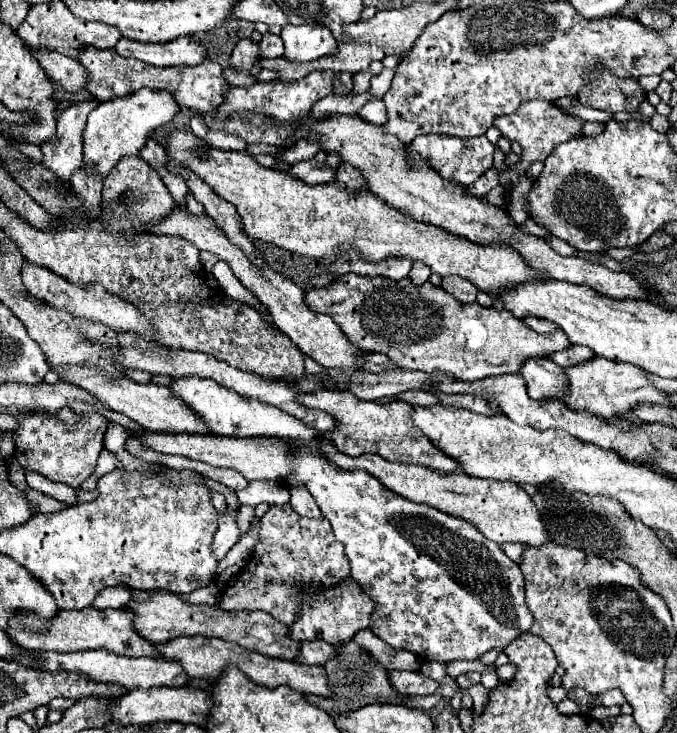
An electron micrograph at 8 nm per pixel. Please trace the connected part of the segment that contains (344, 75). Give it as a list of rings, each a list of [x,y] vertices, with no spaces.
[[[341,72],[335,76],[335,94],[349,94],[353,90],[353,76],[349,72]]]

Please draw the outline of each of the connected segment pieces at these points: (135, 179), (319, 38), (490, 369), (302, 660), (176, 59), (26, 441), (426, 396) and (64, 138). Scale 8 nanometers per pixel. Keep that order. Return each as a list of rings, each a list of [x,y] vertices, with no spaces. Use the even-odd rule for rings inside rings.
[[[123,156],[123,160],[119,160],[119,164],[105,176],[105,186],[103,186],[103,200],[107,206],[113,208],[113,214],[107,214],[103,218],[105,222],[105,228],[113,234],[125,234],[125,236],[131,236],[131,234],[139,234],[139,232],[145,232],[145,226],[155,222],[155,220],[161,220],[163,216],[167,216],[175,202],[167,190],[167,186],[163,184],[163,180],[159,178],[159,174],[139,156]],[[125,192],[131,192],[131,208],[129,212],[123,212],[119,206],[117,206],[117,200],[121,194]]]
[[[287,24],[281,30],[281,38],[285,42],[285,58],[291,62],[311,62],[319,56],[335,52],[335,38],[327,28],[321,26],[293,26]]]
[[[345,274],[325,288],[309,290],[305,300],[313,312],[329,314],[361,352],[379,352],[399,368],[427,374],[439,370],[455,380],[517,374],[527,358],[547,356],[571,346],[563,330],[537,334],[507,310],[483,308],[477,302],[461,304],[443,288],[431,282],[413,286],[409,278],[389,280]]]
[[[311,640],[311,642],[301,642],[301,650],[295,660],[299,664],[309,664],[309,666],[325,664],[333,654],[335,654],[335,646],[321,640]]]
[[[179,36],[165,44],[145,44],[129,38],[121,38],[115,46],[119,56],[131,56],[151,66],[197,66],[207,58],[205,48],[189,36]]]
[[[31,414],[19,420],[15,458],[25,470],[37,470],[47,480],[79,488],[95,470],[99,452],[103,450],[105,424],[107,420],[99,414],[81,414],[79,424],[67,424],[55,420],[55,416]]]
[[[411,390],[411,392],[403,392],[399,396],[395,396],[397,400],[403,400],[411,406],[433,406],[433,404],[439,404],[439,400],[431,394],[431,392],[425,392],[425,390]]]
[[[99,100],[77,102],[63,110],[57,118],[57,134],[53,140],[41,146],[45,158],[43,166],[53,170],[59,180],[67,182],[71,172],[83,166],[83,130],[89,112],[99,104]]]

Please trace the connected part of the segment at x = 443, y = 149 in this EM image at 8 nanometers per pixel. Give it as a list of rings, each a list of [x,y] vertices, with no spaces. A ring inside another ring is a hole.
[[[427,134],[417,136],[409,146],[409,154],[413,158],[425,158],[445,180],[455,180],[461,186],[471,186],[481,174],[485,174],[493,166],[493,152],[495,148],[485,136],[455,138],[443,134]]]

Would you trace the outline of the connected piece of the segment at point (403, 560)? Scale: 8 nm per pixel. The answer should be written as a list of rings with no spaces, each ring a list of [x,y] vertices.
[[[179,376],[169,382],[169,388],[177,400],[199,414],[199,420],[211,434],[217,436],[267,436],[279,438],[293,446],[293,470],[285,476],[285,486],[305,486],[321,508],[323,516],[331,522],[335,538],[345,546],[349,558],[351,578],[361,590],[375,602],[375,624],[371,630],[383,642],[397,650],[409,650],[419,658],[435,662],[451,660],[477,660],[491,648],[503,650],[519,634],[527,632],[533,624],[533,616],[525,604],[523,574],[519,566],[505,556],[505,552],[493,540],[487,540],[471,522],[449,516],[433,506],[411,502],[391,490],[387,490],[375,476],[365,470],[341,470],[331,464],[319,450],[319,436],[295,416],[267,406],[261,400],[239,396],[215,384],[213,380],[199,376]]]

